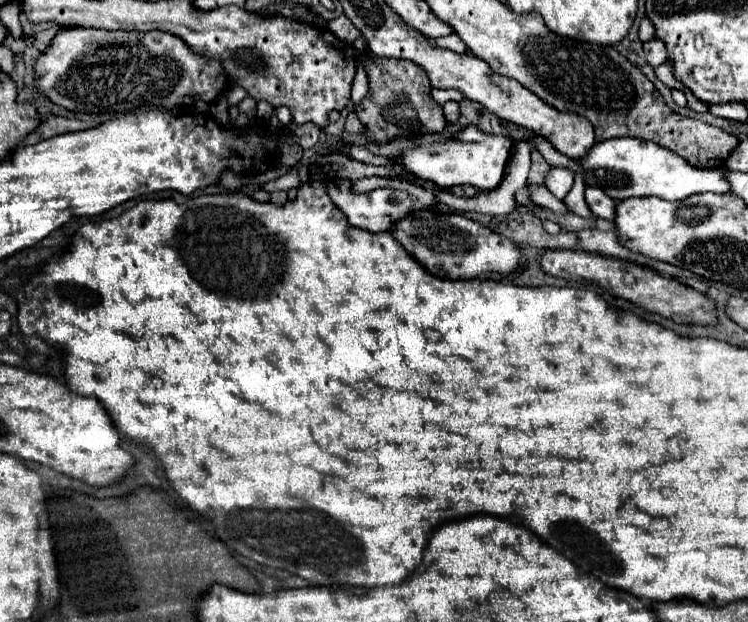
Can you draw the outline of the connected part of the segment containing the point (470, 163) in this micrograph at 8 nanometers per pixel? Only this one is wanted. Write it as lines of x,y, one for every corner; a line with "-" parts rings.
467,127
459,139
447,143
421,145
417,149
409,149
401,155
403,165
417,177
429,179
439,187
453,185
473,185
481,191
493,191
499,187
505,167
509,163
513,143
503,135
485,135
475,127

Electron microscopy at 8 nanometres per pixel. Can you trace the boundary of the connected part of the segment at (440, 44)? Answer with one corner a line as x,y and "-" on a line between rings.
447,35
447,37
441,37
441,39
429,39
429,43
437,49
449,49
449,51
455,51
455,53
467,53
465,49
465,43
455,35

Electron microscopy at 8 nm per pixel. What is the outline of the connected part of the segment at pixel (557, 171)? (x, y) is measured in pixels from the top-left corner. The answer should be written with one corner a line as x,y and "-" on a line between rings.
553,167
545,179
547,189
557,197
557,199
565,199
565,195
571,191
573,187
573,173
561,167

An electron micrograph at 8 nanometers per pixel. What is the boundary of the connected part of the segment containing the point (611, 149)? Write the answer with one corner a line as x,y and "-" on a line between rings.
621,137
613,141
595,143
595,147
579,161
585,171
585,183
603,189
611,199
623,201
633,197
661,197
665,201
683,201
697,193
731,193
731,183
725,177
725,167
699,169
689,165
683,157
671,153
653,141
635,137

